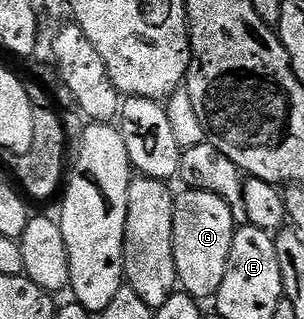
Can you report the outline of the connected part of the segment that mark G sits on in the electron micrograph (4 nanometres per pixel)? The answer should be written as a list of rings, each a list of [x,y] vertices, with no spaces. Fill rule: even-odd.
[[[185,188],[184,193],[177,192],[174,197],[174,267],[179,288],[189,297],[197,299],[215,298],[218,287],[222,287],[222,275],[226,275],[226,263],[230,259],[230,243],[234,243],[234,235],[238,228],[230,207],[218,195],[210,195],[210,191]]]

